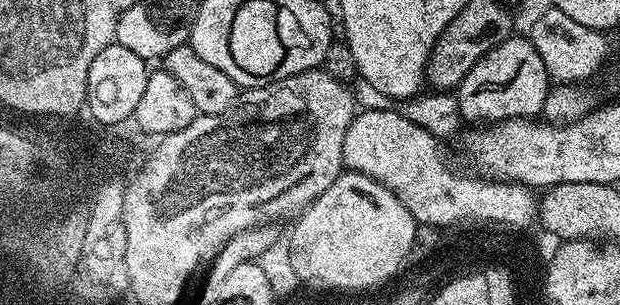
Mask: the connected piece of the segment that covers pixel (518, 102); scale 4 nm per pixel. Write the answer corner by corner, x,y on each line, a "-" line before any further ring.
527,35
508,36
485,56
478,58
474,66
470,66
470,74
462,78
454,95
460,107
460,115
465,121
499,122
539,117
539,112
545,111
550,95
550,81
542,62
542,54
538,54

